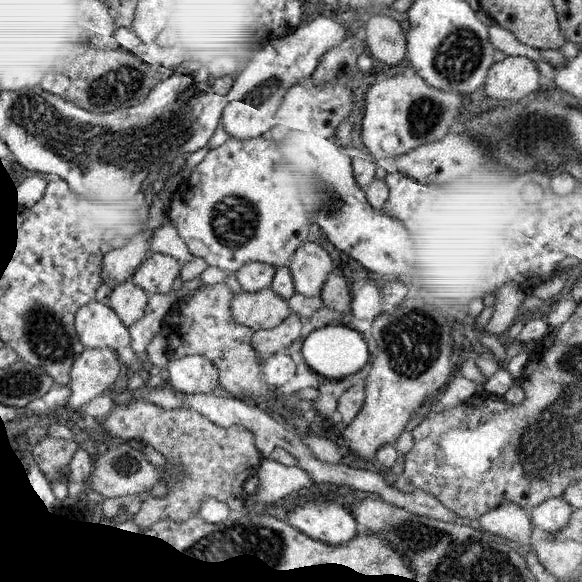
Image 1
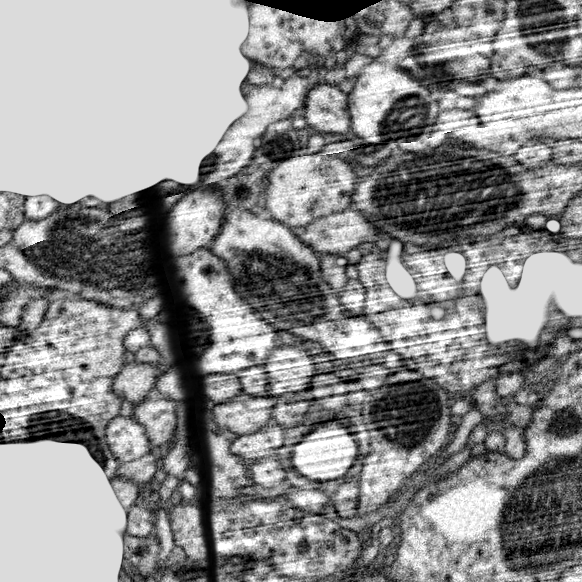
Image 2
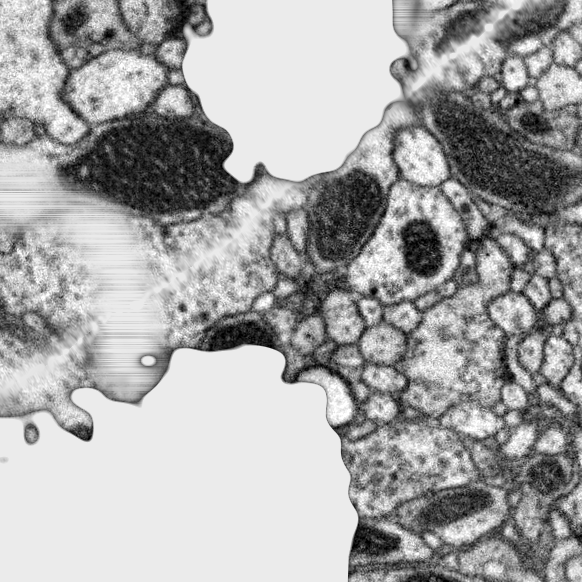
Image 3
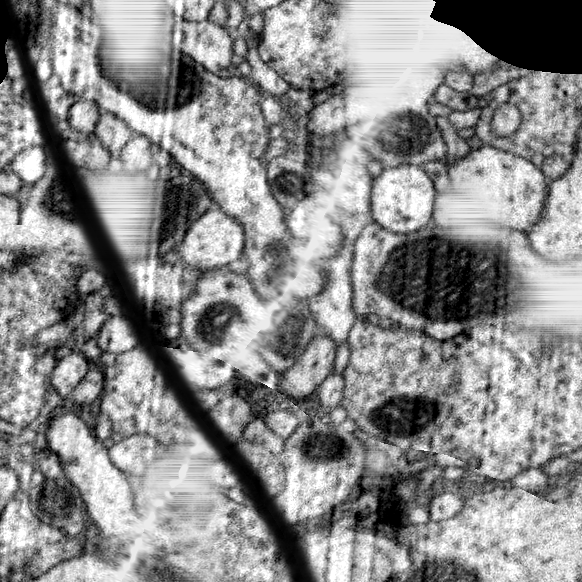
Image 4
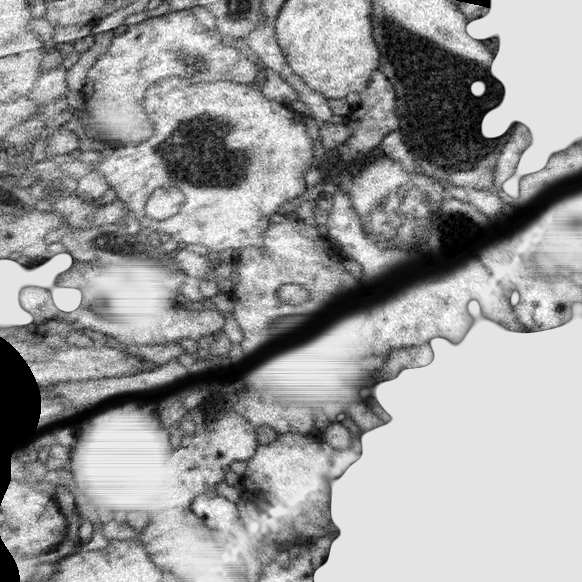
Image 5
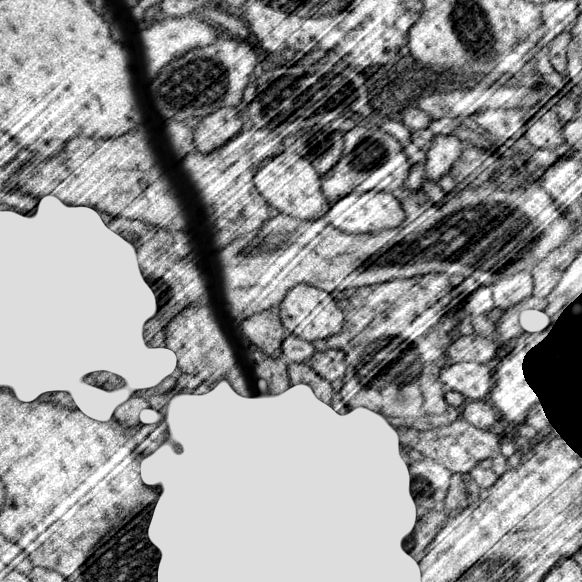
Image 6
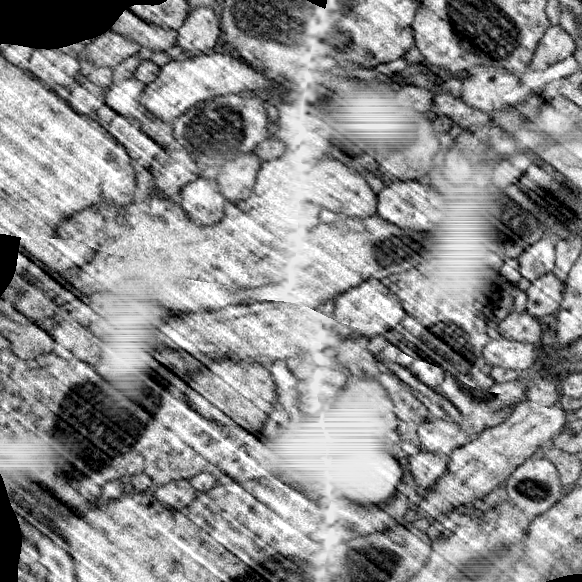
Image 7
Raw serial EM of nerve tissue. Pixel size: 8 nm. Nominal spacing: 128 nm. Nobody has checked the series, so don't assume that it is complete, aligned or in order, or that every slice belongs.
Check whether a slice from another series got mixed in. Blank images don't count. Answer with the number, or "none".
5

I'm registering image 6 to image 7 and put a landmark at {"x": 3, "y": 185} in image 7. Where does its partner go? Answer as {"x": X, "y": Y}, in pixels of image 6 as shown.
{"x": 31, "y": 99}

